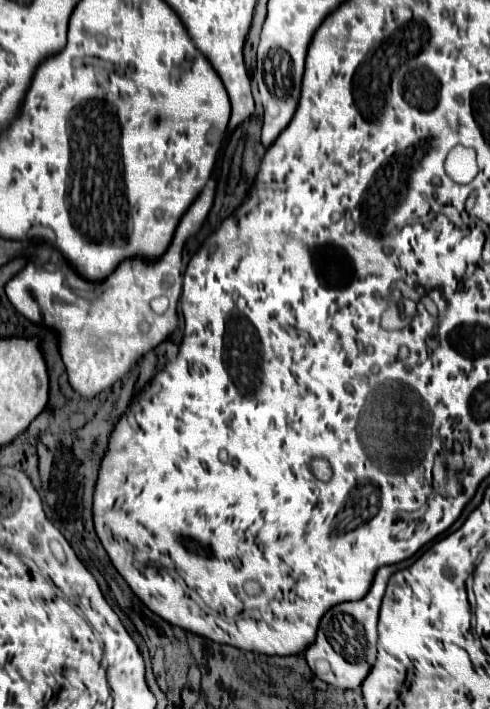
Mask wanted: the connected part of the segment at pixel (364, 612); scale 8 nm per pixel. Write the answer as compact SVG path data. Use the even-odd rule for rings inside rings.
M401 564L381 566L371 582L369 592L361 600L341 602L339 606L333 606L331 610L327 610L327 614L323 614L317 630L317 638L313 644L307 646L305 658L309 662L309 668L327 684L341 690L359 688L363 678L373 668L377 656L377 616L379 616L381 598L385 594L387 580L399 568Z

